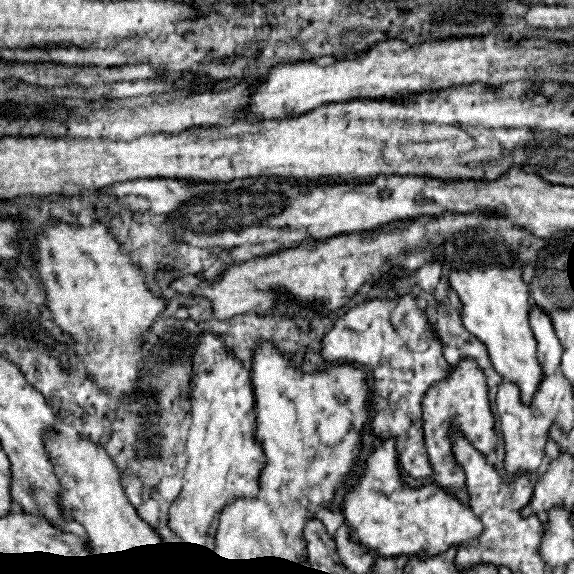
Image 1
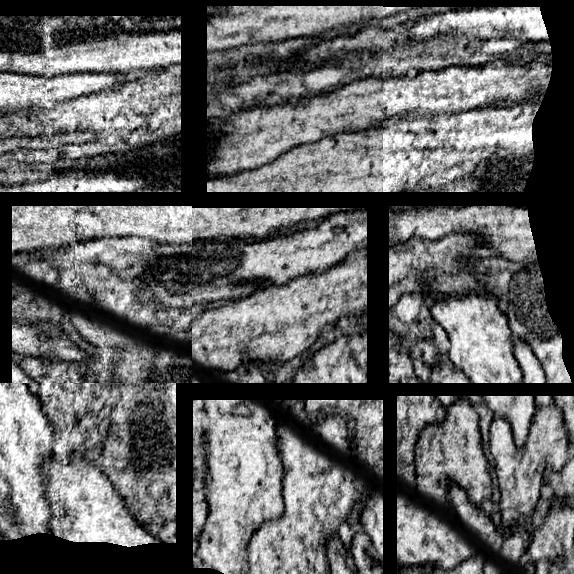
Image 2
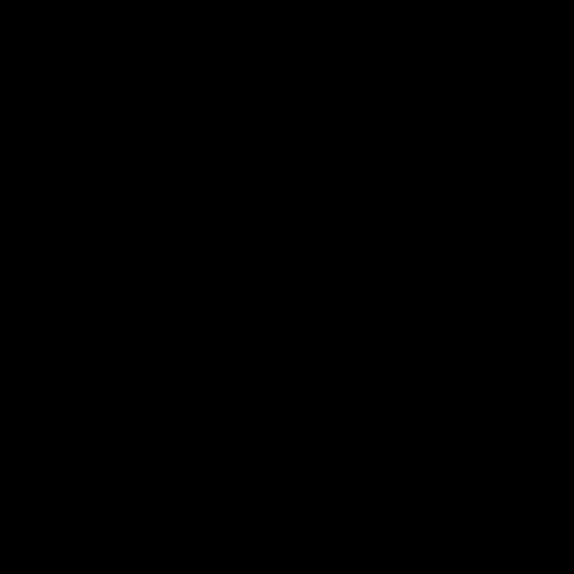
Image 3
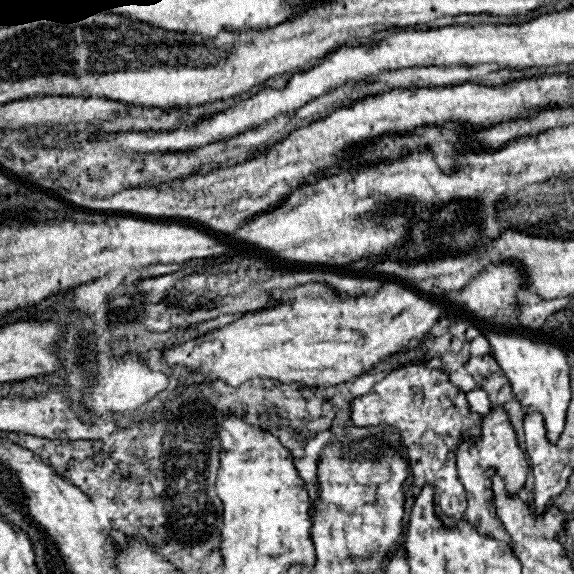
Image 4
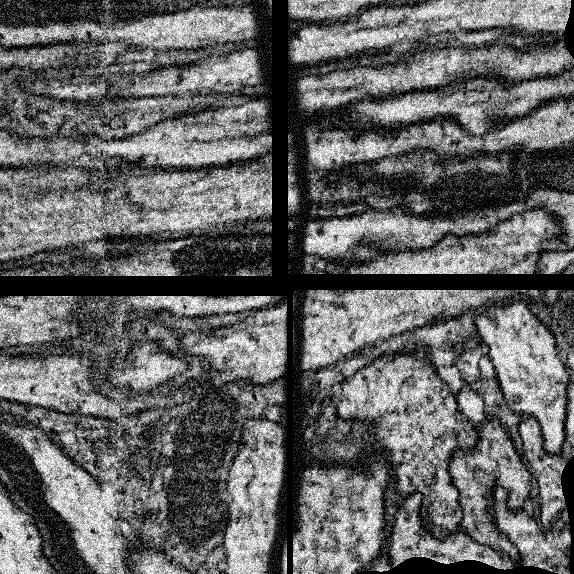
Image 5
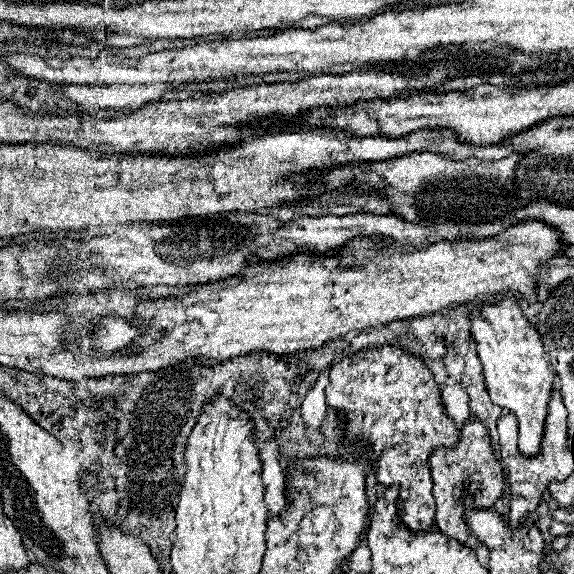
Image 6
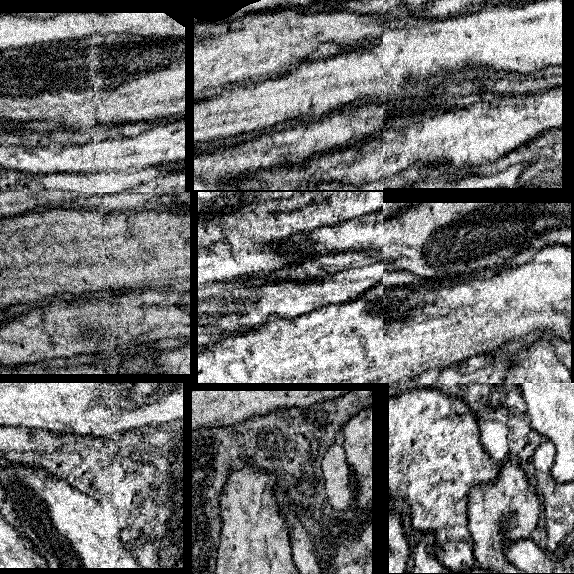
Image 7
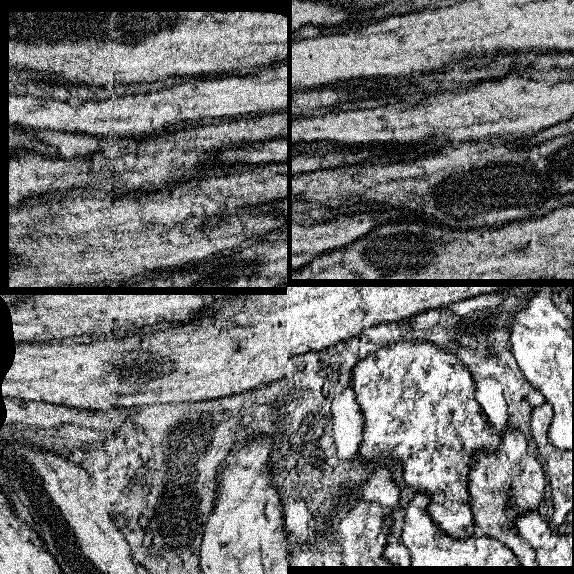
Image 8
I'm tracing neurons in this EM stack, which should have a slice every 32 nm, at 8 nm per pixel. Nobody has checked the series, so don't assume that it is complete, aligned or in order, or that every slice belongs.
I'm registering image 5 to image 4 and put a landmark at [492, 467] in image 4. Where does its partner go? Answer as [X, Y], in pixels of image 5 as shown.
[491, 474]

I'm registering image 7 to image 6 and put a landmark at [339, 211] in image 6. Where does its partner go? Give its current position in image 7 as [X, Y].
[358, 265]

